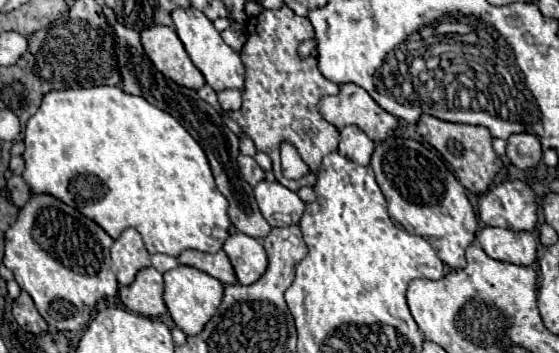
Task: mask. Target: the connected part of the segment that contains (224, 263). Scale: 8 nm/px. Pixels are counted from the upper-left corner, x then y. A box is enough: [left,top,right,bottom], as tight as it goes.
[178,250,236,284]

